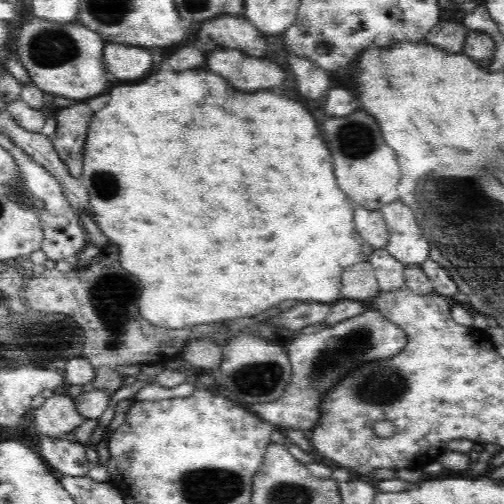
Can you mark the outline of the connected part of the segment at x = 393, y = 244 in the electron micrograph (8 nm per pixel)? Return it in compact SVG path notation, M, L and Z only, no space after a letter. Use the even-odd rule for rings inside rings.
M402 201L385 204L381 208L390 233L385 249L407 265L421 265L429 258L430 246L424 238L412 209Z

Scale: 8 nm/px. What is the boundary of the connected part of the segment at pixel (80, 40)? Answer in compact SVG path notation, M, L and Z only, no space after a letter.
M32 18L26 22L13 48L26 70L30 70L31 81L38 88L64 98L90 98L98 96L108 88L108 72L103 65L104 42L102 37L80 22L50 22Z

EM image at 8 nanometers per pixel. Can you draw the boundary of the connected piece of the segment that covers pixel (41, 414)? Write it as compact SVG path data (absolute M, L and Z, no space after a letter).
M66 393L46 399L41 408L33 410L27 422L34 427L36 436L58 438L72 433L87 420L78 413L75 400Z

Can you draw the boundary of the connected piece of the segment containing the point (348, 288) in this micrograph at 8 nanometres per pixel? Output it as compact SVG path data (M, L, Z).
M368 259L346 267L341 276L341 283L339 300L364 301L374 299L381 292L374 267Z

